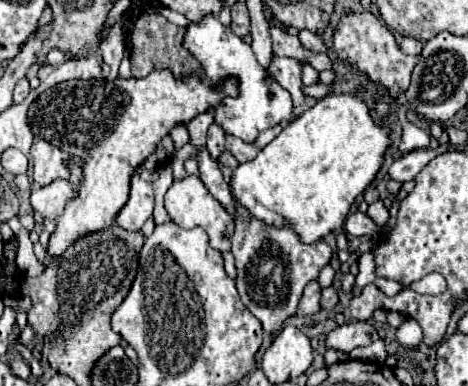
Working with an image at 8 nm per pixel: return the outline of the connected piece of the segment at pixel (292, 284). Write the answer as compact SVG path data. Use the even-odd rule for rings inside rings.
M238 200L234 224L232 254L236 258L238 294L244 306L260 320L264 332L274 338L280 332L282 324L296 314L302 290L310 280L318 278L320 270L330 262L332 250L322 240L310 246L304 244L290 226L268 226L266 222L254 218Z

